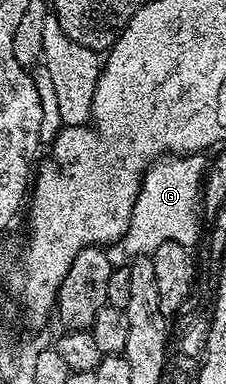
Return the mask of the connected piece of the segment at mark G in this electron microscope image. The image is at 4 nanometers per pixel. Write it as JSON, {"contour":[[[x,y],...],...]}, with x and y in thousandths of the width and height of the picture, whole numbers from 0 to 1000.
{"contour":[[[743,401],[708,406],[633,451],[633,479],[588,536],[562,607],[535,628],[535,643],[566,656],[566,669],[677,661],[695,641],[730,641],[730,630],[863,641],[881,625],[889,492],[907,461],[898,414],[881,401]]]}

